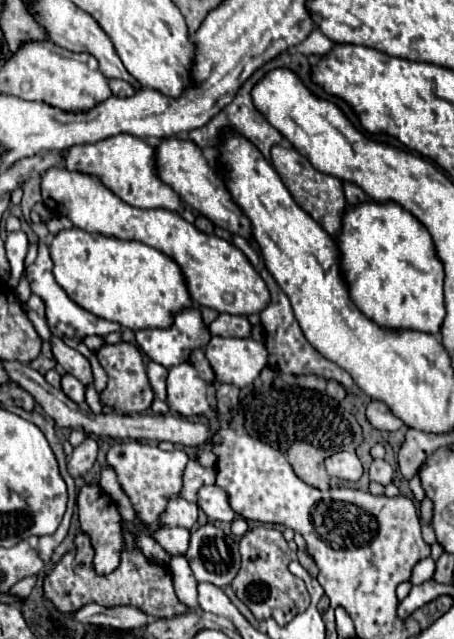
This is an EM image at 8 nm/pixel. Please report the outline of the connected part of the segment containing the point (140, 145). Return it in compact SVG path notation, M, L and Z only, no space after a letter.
M121 133L117 137L109 137L93 145L75 145L65 151L65 167L97 175L105 183L105 187L113 189L113 193L117 193L129 205L137 205L141 209L163 207L183 213L181 197L157 175L155 147L135 135Z

